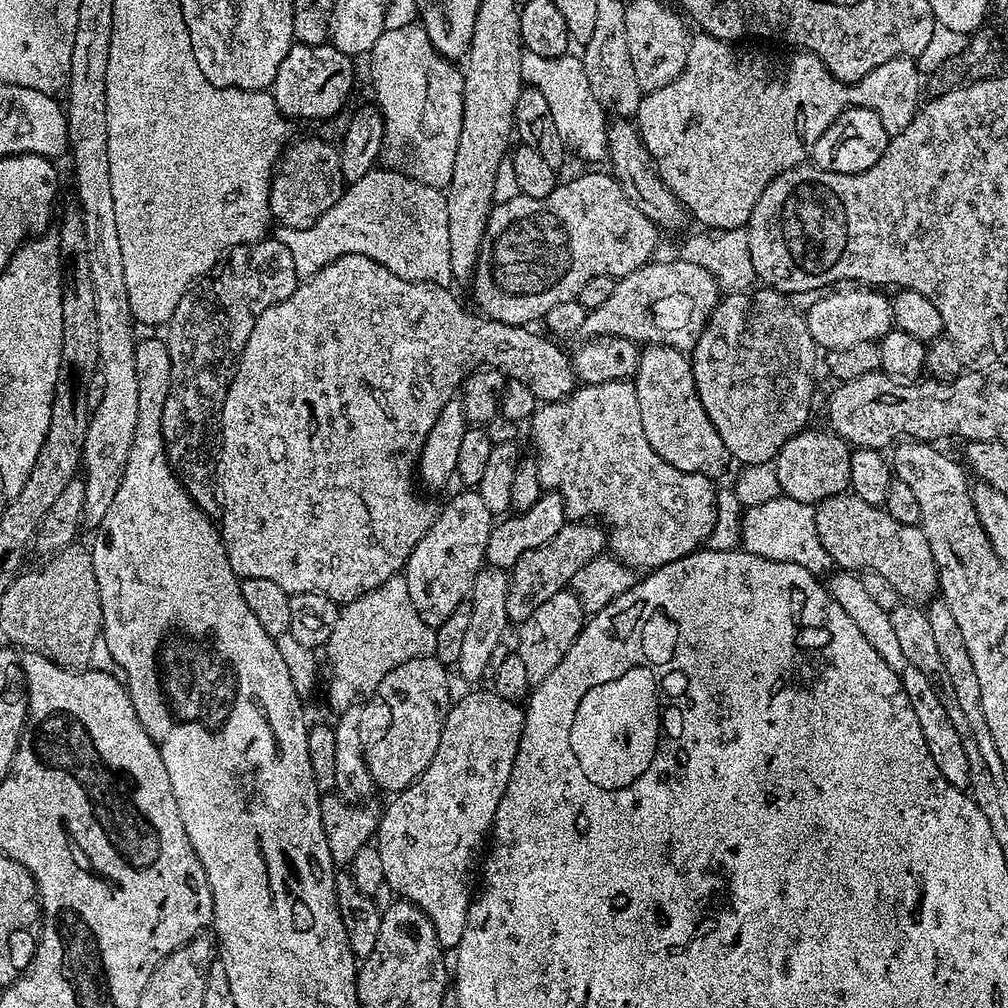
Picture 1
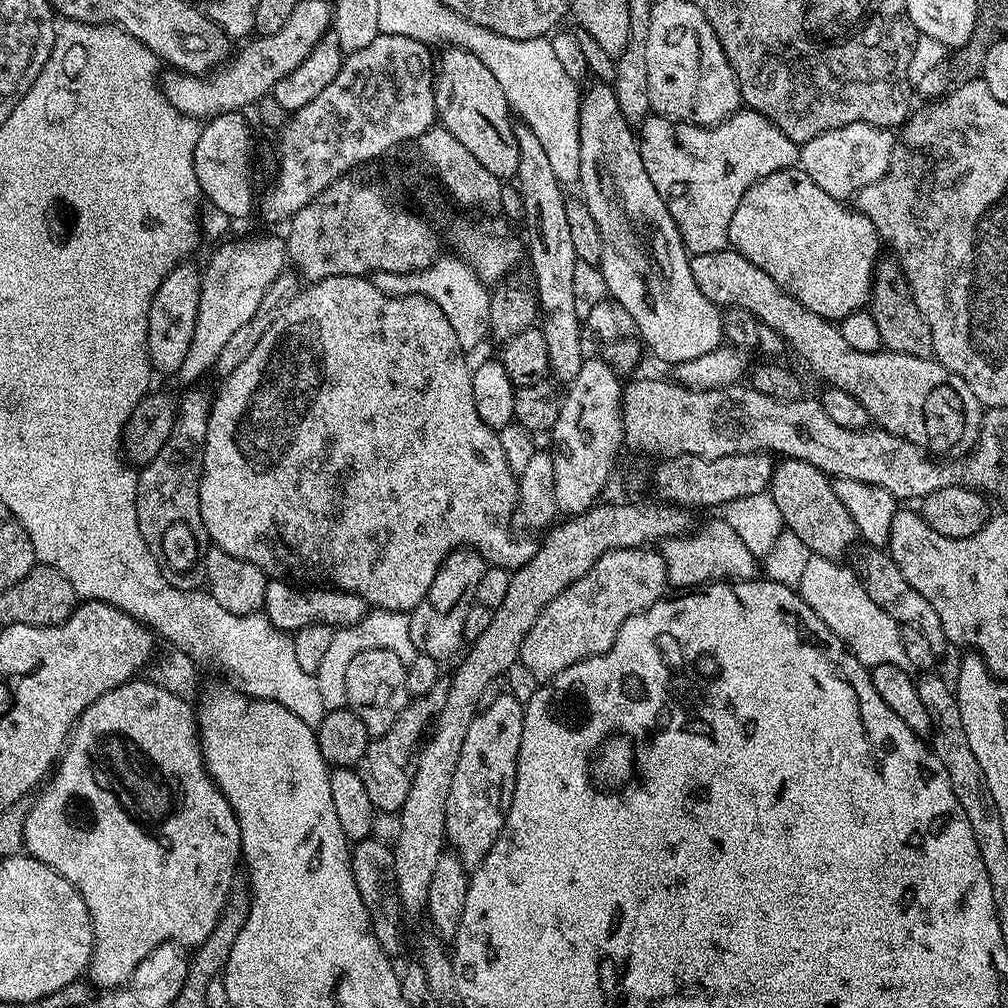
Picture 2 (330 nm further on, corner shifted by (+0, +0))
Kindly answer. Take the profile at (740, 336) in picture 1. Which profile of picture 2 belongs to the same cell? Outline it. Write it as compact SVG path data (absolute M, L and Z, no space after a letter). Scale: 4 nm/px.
M592 82L588 89L583 89L578 114L578 162L578 188L584 191L582 203L590 210L590 218L594 218L598 234L602 234L600 273L606 278L609 297L626 306L633 329L637 333L640 331L638 336L643 347L647 351L649 348L658 359L669 360L672 366L721 347L721 309L710 303L702 290L698 290L690 274L690 253L676 229L674 218L670 218L670 210L666 210L666 202L662 202L658 190L654 190L654 182L650 182L650 174L646 174L646 166L642 166L637 137L618 110L611 84Z

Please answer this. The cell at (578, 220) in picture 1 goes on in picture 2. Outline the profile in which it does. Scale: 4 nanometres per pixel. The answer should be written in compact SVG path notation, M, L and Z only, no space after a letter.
M731 247L710 254L692 256L689 264L690 274L698 290L706 294L710 303L724 310L730 307L742 307L743 310L748 310L750 314L757 317L767 331L769 328L770 331L777 332L808 363L809 370L817 372L825 380L823 382L825 385L838 390L846 390L846 394L853 396L867 410L869 421L875 422L885 432L908 440L929 454L944 454L940 452L964 454L975 445L976 439L980 437L982 406L974 390L962 378L958 378L958 374L946 370L946 366L939 364L935 358L898 354L887 350L872 353L854 350L833 321L824 320L808 308L802 307L794 297L789 296L776 285L774 278L770 278L770 274L758 270L754 262L732 251Z

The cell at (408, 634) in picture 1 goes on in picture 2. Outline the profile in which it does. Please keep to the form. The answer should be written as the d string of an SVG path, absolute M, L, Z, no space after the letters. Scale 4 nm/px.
M370 610L357 624L345 628L337 627L330 647L322 658L321 665L314 673L318 682L318 690L322 693L322 702L325 709L342 708L347 705L346 698L346 670L351 660L366 650L390 650L398 654L406 662L418 655L414 642L410 638L410 622L408 616L402 612L385 612L383 610Z

